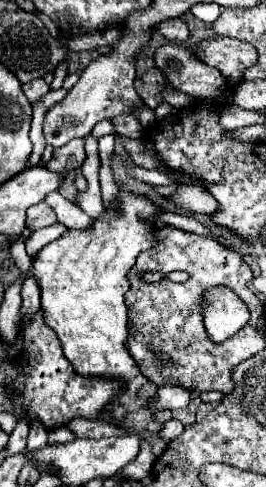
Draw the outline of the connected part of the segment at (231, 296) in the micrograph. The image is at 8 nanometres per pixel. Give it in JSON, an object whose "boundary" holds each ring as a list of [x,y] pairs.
{"boundary":[[[216,286],[214,292],[218,294],[212,298],[212,290],[208,290],[202,302],[204,328],[214,342],[224,342],[248,322],[250,312],[230,288]]]}

